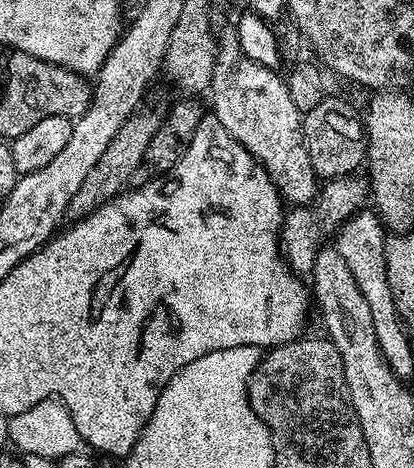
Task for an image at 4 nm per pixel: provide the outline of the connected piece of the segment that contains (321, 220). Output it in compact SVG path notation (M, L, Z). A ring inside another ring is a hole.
M357 176L335 177L327 180L317 194L316 204L312 206L293 206L286 214L284 223L281 226L281 250L289 268L293 274L300 277L306 277L311 274L311 271L316 262L316 254L325 244L326 237L331 238L350 217L353 216L363 205L364 201L368 199L368 187Z

